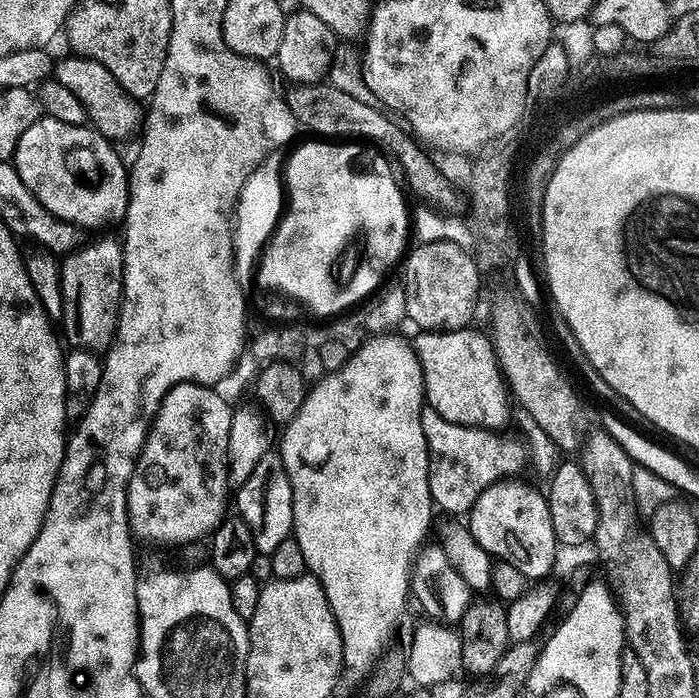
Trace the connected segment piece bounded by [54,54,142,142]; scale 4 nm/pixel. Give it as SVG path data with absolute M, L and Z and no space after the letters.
M68 54L64 61L59 61L58 67L54 72L55 79L62 82L62 86L66 86L66 90L70 90L70 94L74 94L74 98L78 98L82 102L82 106L88 112L88 119L91 127L94 128L101 136L108 137L109 141L124 140L127 136L135 137L142 128L142 104L141 101L131 97L127 92L122 90L122 86L114 78L114 74L110 74L110 70L106 70L106 66L102 66L102 62L94 62L85 56Z

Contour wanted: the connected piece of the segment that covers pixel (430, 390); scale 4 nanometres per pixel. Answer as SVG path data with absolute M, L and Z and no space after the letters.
M471 327L457 328L454 332L424 330L414 340L416 357L424 375L424 399L427 407L442 414L446 422L467 428L504 430L513 408L510 393L504 383L500 363L496 361L491 339L485 333L483 336L472 331Z

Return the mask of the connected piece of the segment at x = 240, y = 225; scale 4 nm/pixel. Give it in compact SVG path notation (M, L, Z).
M276 149L267 155L243 183L236 201L233 219L233 267L236 280L243 288L250 287L255 281L259 258L279 224L286 206L286 186L284 183L284 165L286 154L283 149Z

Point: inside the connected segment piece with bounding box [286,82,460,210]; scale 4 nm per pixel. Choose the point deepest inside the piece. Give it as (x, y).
(320, 107)

